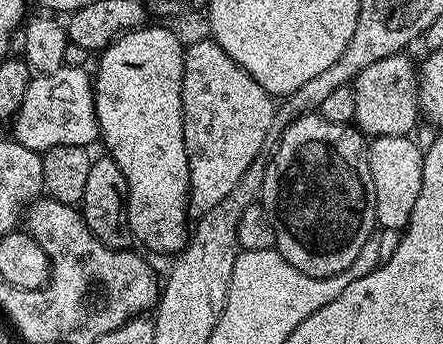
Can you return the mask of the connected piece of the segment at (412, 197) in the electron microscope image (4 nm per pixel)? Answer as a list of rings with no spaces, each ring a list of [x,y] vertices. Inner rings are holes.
[[[383,136],[373,138],[368,143],[371,180],[375,188],[377,225],[382,231],[404,231],[411,220],[411,212],[415,212],[415,200],[419,200],[419,188],[423,188],[425,156],[422,147],[417,147],[413,140],[409,136]]]

